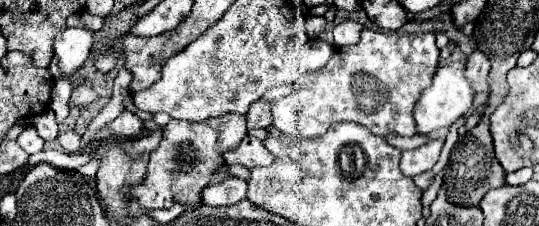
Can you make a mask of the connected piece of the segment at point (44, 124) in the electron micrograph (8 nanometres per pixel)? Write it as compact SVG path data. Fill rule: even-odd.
M44 110L40 116L34 116L32 124L46 142L50 142L58 136L58 124L56 124L56 116L52 110Z

